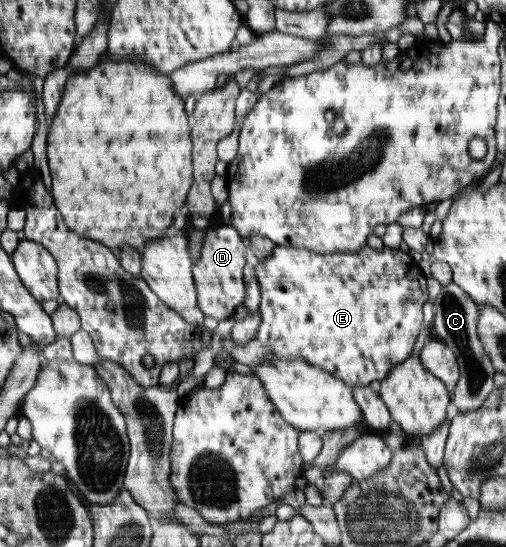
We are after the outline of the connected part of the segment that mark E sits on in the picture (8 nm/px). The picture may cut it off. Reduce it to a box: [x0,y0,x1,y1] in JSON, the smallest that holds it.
[222,245,426,386]

